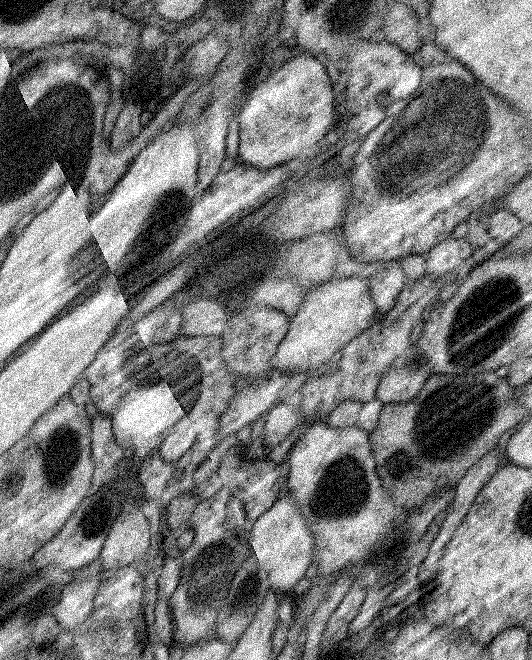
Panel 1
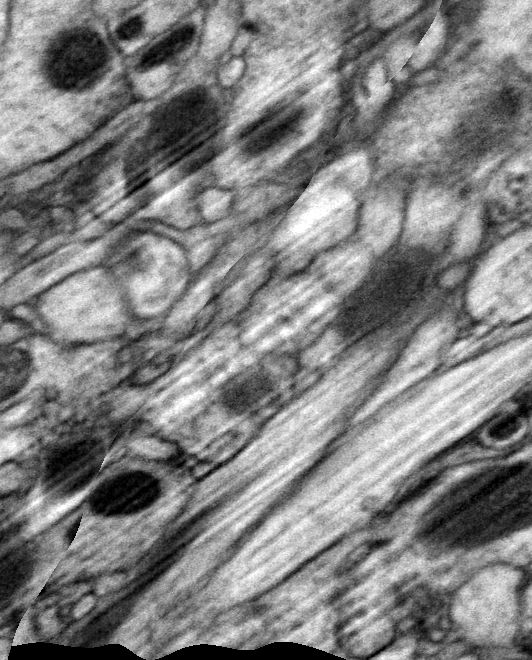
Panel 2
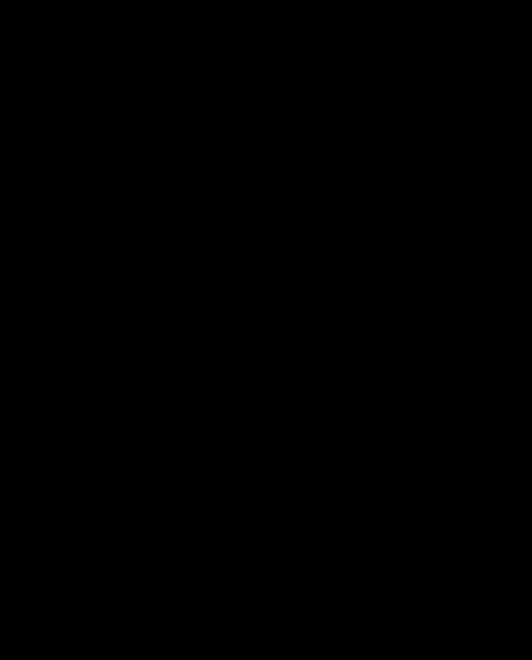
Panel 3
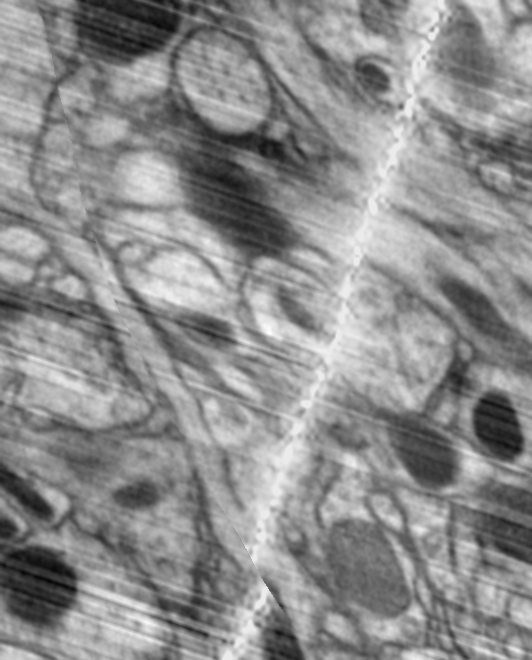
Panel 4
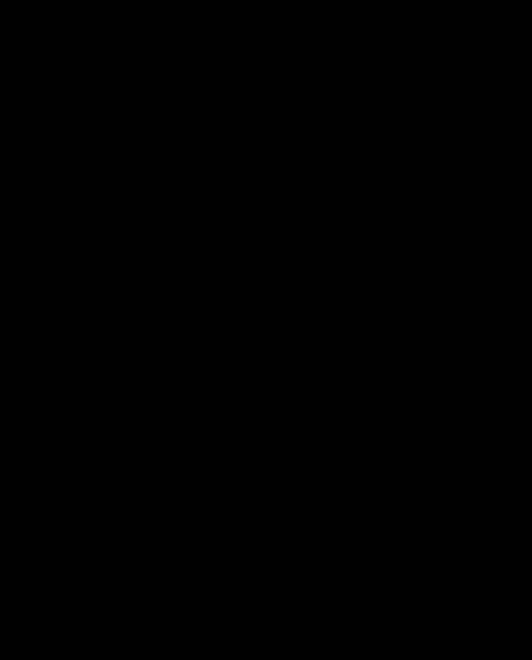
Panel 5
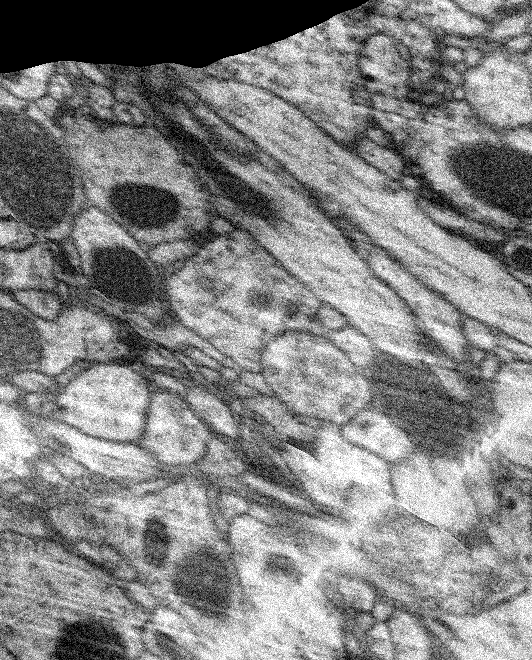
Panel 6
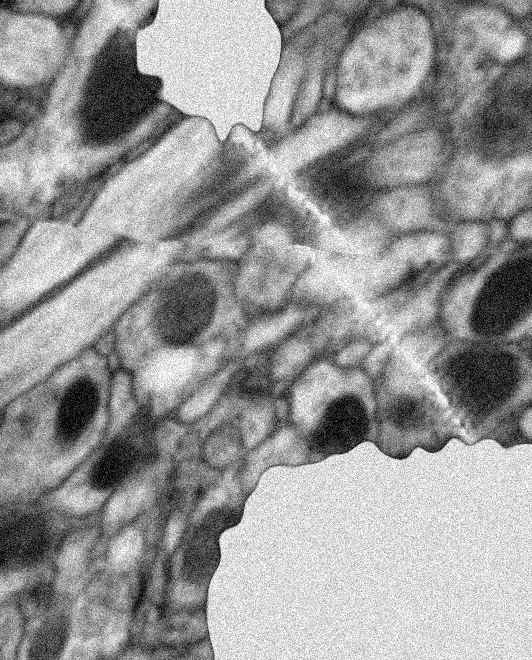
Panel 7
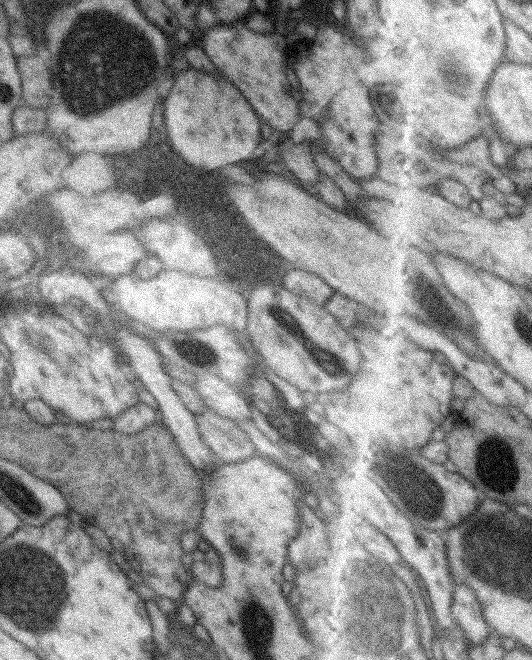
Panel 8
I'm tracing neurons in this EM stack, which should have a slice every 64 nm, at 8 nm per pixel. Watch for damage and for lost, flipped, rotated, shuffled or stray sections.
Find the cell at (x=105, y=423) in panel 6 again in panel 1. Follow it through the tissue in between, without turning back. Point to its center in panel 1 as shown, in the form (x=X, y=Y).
(x=276, y=552)

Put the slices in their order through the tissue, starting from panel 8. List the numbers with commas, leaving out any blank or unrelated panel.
8, 4, 6, 2, 7, 1

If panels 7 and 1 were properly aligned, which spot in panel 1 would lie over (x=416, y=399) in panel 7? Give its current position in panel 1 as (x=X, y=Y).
(x=411, y=452)

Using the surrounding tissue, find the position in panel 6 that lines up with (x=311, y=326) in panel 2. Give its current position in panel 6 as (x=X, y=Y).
(x=337, y=366)

